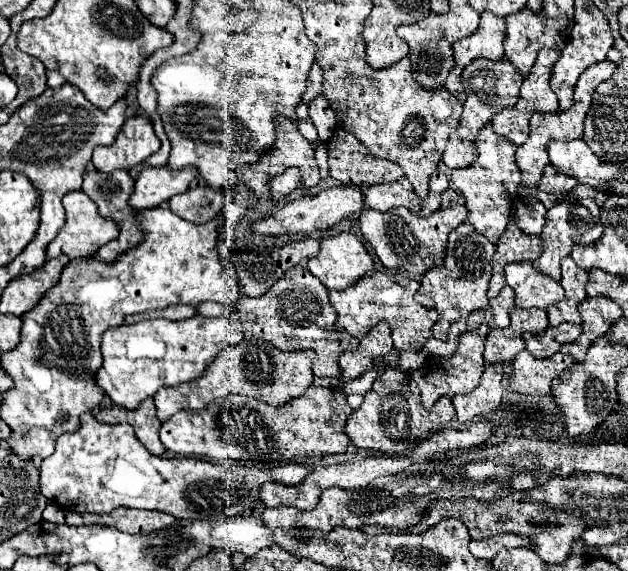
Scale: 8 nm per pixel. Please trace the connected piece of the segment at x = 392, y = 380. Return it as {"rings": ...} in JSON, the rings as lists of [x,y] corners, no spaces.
{"rings":[[[393,348],[393,352],[387,352],[385,356],[379,356],[379,360],[373,362],[373,368],[379,368],[381,372],[373,382],[373,388],[363,396],[363,404],[347,418],[345,434],[359,448],[405,456],[405,452],[411,450],[415,442],[445,428],[449,420],[455,416],[455,408],[451,400],[445,396],[437,400],[437,404],[431,410],[425,410],[415,380],[411,378],[411,374],[403,372],[397,366],[397,362],[399,362],[397,348]]]}

